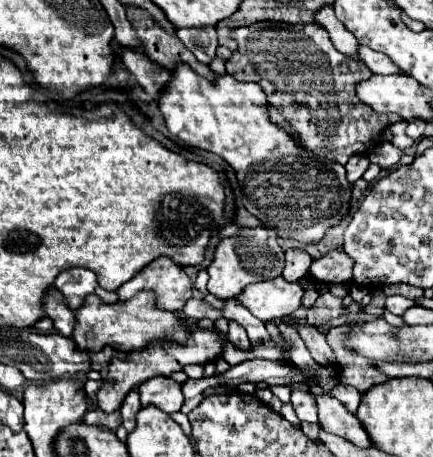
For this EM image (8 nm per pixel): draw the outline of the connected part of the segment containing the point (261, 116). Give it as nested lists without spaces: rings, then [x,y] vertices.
[[[179,65],[179,69],[171,73],[171,81],[159,99],[159,109],[169,133],[191,147],[211,151],[225,159],[235,169],[239,183],[243,183],[249,169],[263,159],[283,159],[289,155],[305,155],[307,151],[291,133],[271,123],[267,107],[269,101],[259,85],[241,83],[231,75],[217,77],[217,81],[211,83],[187,65]]]

